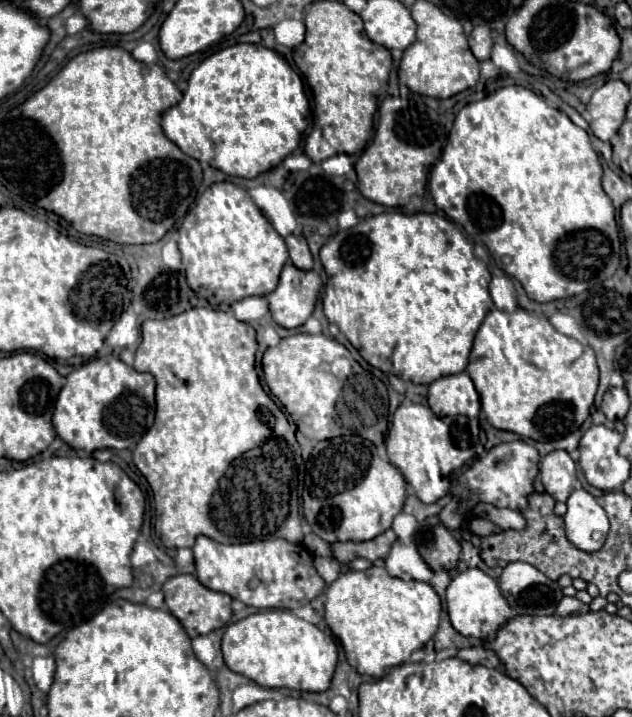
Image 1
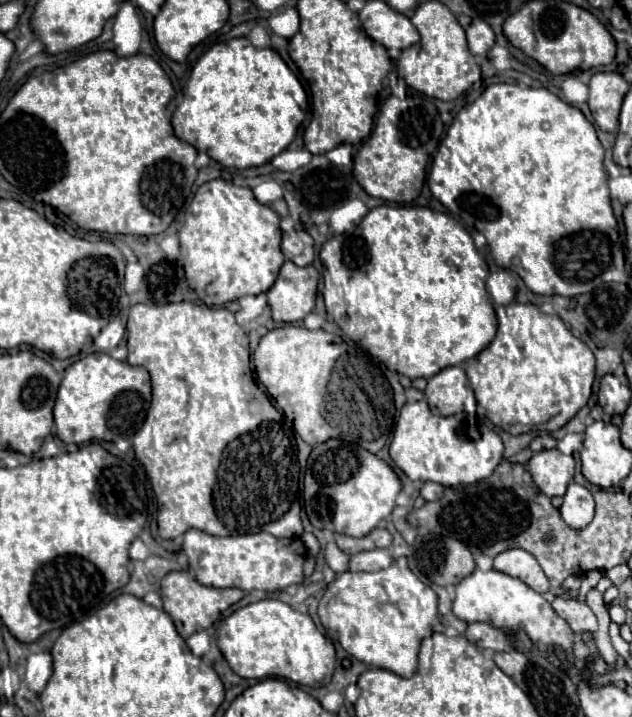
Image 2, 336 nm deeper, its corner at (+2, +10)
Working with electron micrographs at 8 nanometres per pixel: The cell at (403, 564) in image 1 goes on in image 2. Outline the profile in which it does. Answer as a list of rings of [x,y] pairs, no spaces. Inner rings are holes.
[[[388,549],[360,551],[350,557],[350,571],[380,571],[392,563],[394,563],[394,559]]]

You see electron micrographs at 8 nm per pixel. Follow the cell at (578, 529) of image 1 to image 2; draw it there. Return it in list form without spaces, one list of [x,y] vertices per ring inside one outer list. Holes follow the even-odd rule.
[[[570,483],[568,491],[564,495],[564,503],[560,507],[560,515],[566,521],[566,525],[574,531],[580,531],[584,527],[590,525],[592,517],[594,517],[594,499],[592,493],[578,485],[578,483]]]

